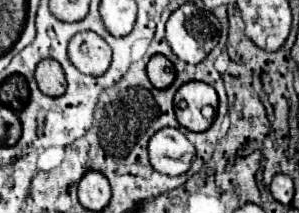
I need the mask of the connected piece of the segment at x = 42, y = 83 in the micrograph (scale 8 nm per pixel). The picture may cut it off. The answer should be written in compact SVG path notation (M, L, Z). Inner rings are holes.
M45 58L39 62L35 70L35 80L39 84L39 90L47 96L61 96L65 92L65 74L57 60Z

